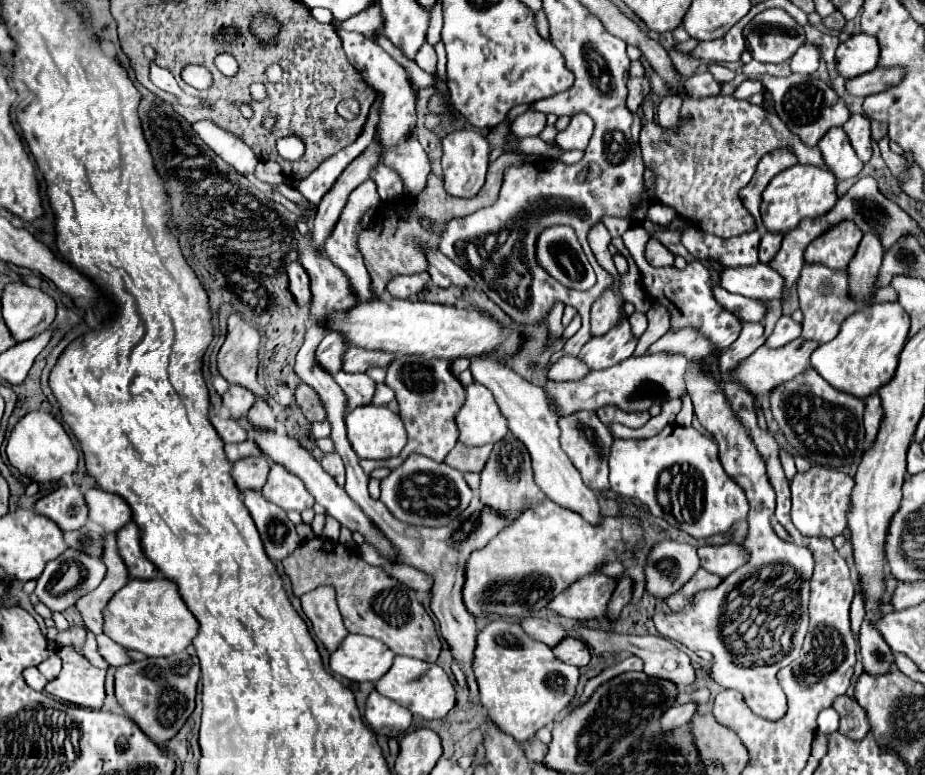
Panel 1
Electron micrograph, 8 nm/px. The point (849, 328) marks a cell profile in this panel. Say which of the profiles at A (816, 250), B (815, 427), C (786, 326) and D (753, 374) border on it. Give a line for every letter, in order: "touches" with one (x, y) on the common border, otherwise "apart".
A: apart
B: touches (834, 386)
C: apart
D: touches (811, 355)

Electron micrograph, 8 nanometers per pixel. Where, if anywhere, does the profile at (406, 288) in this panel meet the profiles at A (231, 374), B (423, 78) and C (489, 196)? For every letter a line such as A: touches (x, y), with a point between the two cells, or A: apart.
A: apart
B: apart
C: touches (402, 274)

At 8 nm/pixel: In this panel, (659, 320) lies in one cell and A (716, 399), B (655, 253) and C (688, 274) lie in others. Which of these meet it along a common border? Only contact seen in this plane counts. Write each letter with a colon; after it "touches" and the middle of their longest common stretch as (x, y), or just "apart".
A: touches (658, 340)
B: apart
C: touches (666, 309)

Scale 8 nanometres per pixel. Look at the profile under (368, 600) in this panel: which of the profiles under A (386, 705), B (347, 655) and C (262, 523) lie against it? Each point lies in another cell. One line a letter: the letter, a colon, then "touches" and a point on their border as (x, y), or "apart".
A: apart
B: touches (376, 639)
C: touches (291, 553)

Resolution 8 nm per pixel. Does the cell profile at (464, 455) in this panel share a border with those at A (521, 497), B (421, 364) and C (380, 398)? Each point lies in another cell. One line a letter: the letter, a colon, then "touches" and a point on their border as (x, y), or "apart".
A: touches (487, 459)
B: touches (449, 451)
C: apart

